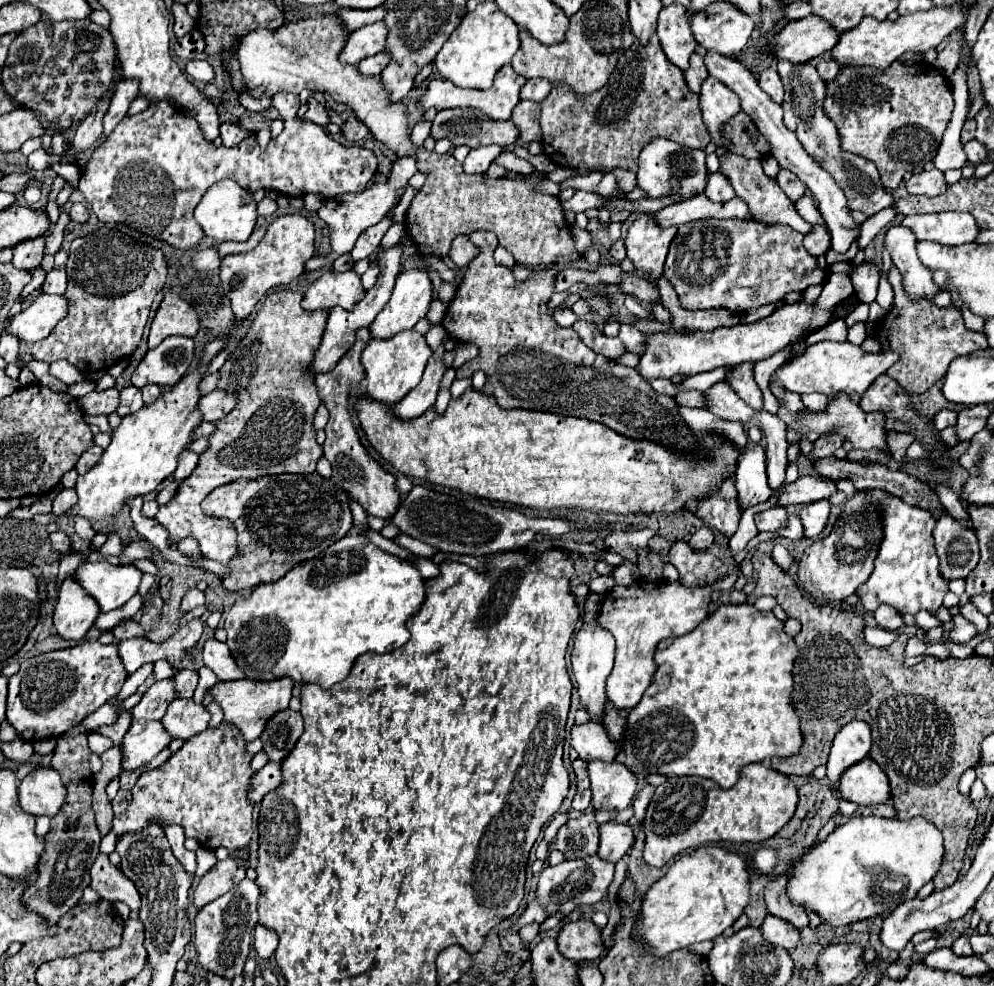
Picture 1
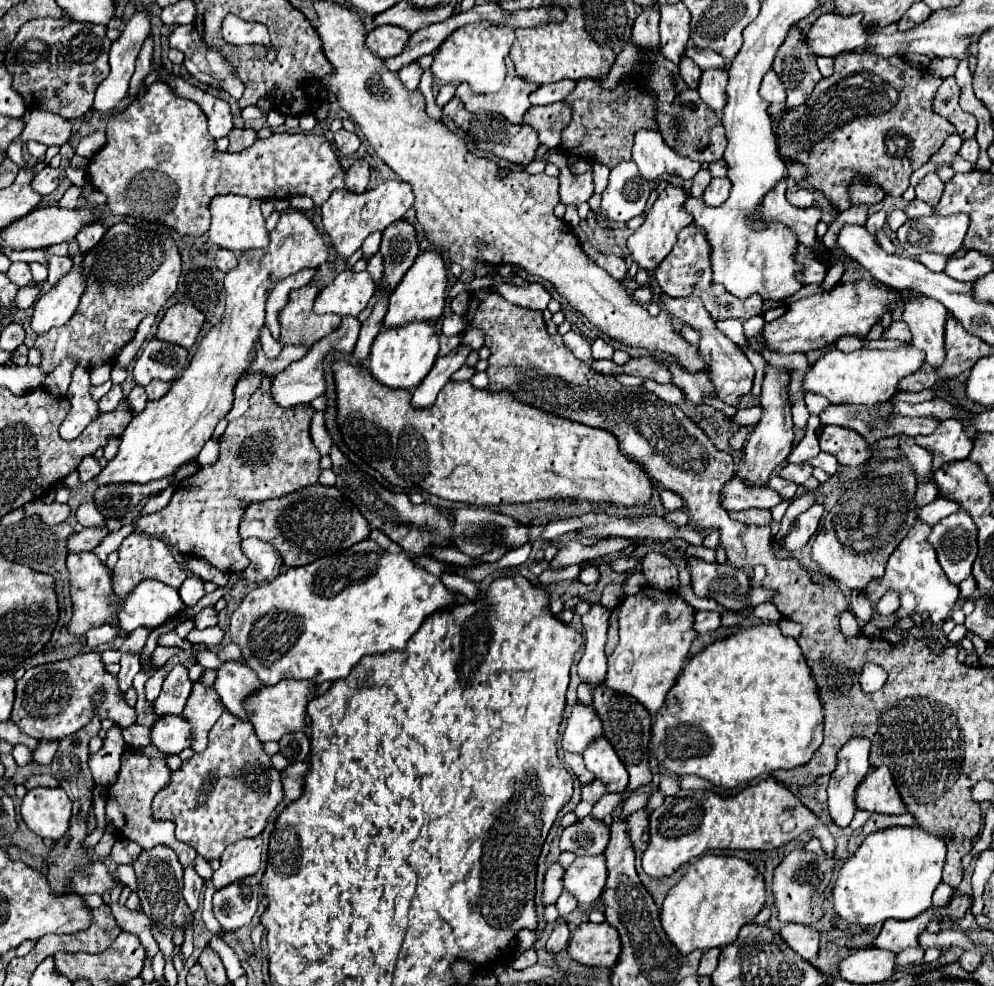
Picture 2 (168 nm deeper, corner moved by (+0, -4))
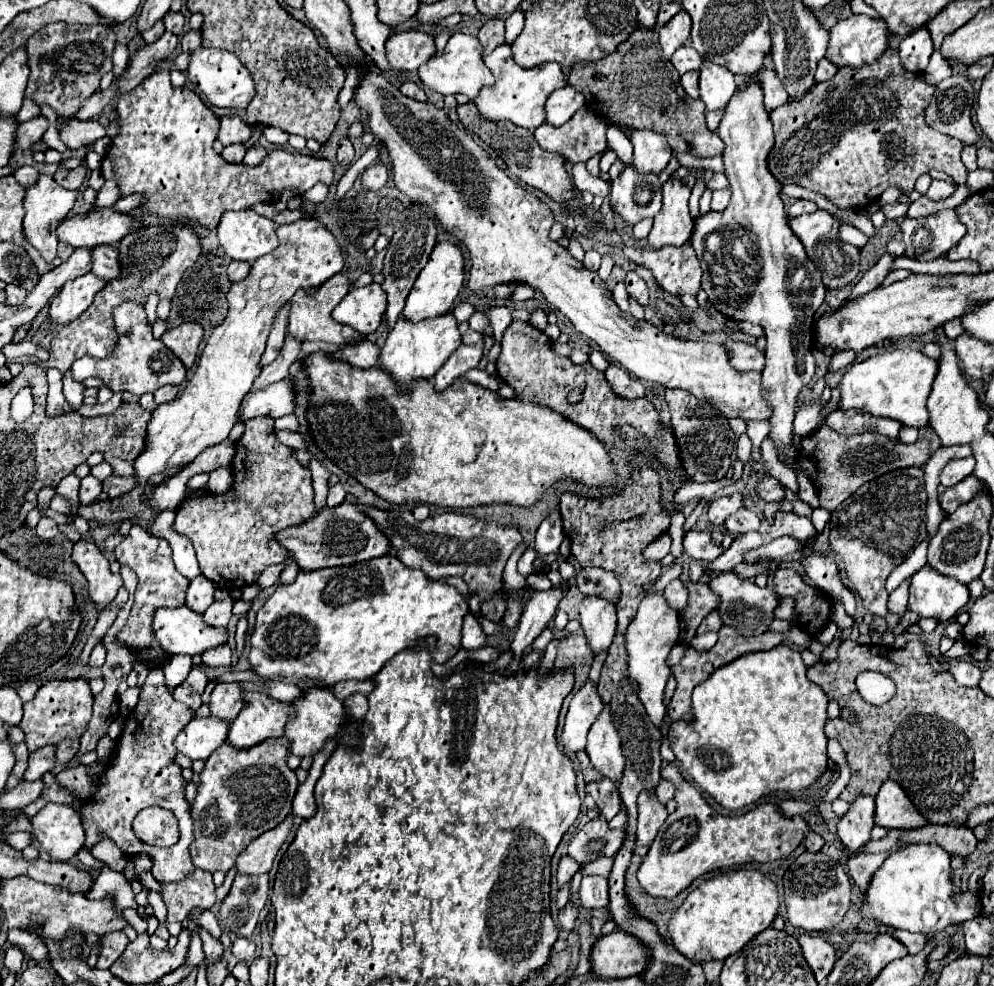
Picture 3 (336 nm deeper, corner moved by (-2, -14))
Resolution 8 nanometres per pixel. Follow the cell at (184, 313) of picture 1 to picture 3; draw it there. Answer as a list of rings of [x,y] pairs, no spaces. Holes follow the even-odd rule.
[[[186,322],[178,328],[168,330],[162,336],[162,342],[182,360],[182,364],[186,368],[192,368],[192,364],[196,360],[196,354],[198,354],[198,346],[202,342],[202,336],[204,336],[204,332],[202,332],[200,324]]]

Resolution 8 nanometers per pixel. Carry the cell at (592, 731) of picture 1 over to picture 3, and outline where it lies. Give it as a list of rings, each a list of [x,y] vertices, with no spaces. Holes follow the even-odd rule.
[[[586,680],[570,700],[566,730],[560,736],[560,744],[570,752],[582,750],[586,746],[586,734],[602,708],[604,702],[596,692],[596,684],[592,680]]]

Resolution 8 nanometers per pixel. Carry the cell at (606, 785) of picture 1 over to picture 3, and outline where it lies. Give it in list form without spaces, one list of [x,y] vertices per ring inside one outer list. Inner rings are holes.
[[[606,704],[604,710],[598,714],[596,722],[588,732],[586,752],[590,756],[592,766],[604,776],[614,782],[622,778],[624,768],[624,754],[622,754],[622,740],[618,728],[614,724],[610,706]]]

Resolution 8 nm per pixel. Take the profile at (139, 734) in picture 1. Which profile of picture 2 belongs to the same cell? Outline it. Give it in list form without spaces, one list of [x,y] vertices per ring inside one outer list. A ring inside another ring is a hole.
[[[160,716],[150,726],[150,746],[164,754],[178,754],[190,746],[190,730],[180,716]]]

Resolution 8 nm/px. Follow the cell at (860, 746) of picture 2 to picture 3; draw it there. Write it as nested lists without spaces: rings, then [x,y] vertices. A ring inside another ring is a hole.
[[[860,796],[850,804],[848,814],[838,820],[838,836],[852,854],[858,854],[870,842],[874,826],[874,798]]]

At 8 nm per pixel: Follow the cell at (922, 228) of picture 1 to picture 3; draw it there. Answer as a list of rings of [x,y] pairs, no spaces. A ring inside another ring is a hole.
[[[948,208],[920,218],[906,216],[900,230],[904,236],[902,242],[906,244],[906,256],[914,260],[936,260],[958,244],[966,226],[958,220],[956,208]]]

